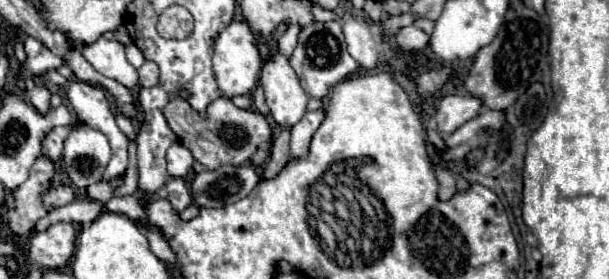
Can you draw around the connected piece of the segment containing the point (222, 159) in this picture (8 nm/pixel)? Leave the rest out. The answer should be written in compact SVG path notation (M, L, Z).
M173 97L165 105L165 119L173 133L179 137L179 143L187 147L193 157L205 165L205 169L213 171L223 163L229 165L243 165L251 159L251 155L257 151L257 147L271 139L271 125L269 121L253 109L241 109L235 107L231 99L219 97L209 103L205 115L199 115L185 97Z

